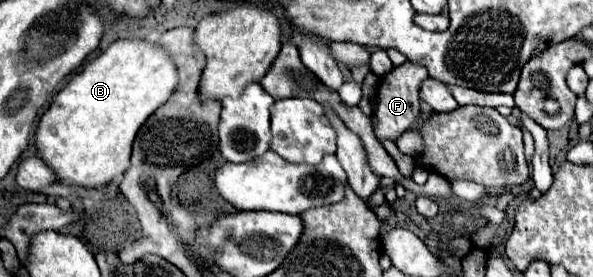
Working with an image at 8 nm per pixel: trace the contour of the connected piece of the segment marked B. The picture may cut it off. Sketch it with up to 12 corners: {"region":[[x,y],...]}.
{"region":[[117,39],[55,95],[35,145],[59,181],[127,171],[175,93],[163,47]]}

